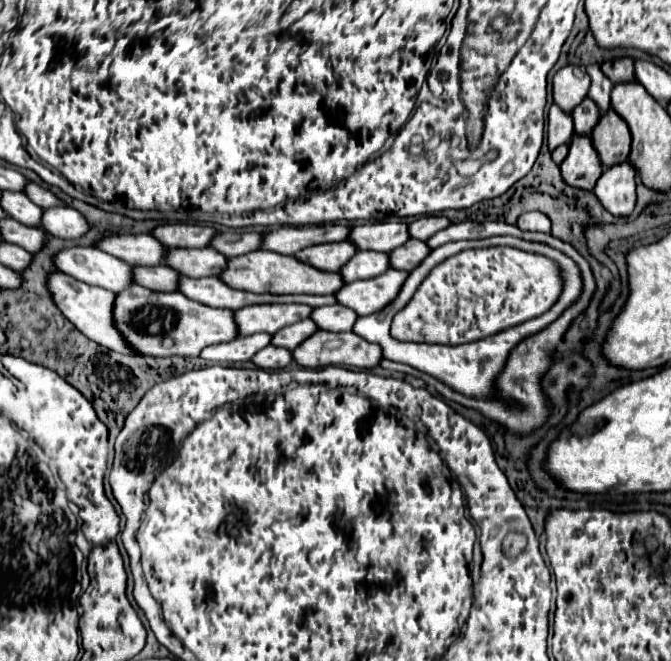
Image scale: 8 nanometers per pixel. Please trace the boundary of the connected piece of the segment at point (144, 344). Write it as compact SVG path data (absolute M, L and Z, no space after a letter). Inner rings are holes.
M133 285L127 289L127 293L119 293L115 299L115 323L119 323L121 333L135 345L135 351L141 355L151 355L151 357L199 357L199 353L213 343L223 343L223 341L233 341L239 335L239 327L235 321L235 313L231 309L215 309L209 305L201 305L197 301L187 299L181 291L173 293L159 293L151 291L141 285Z

